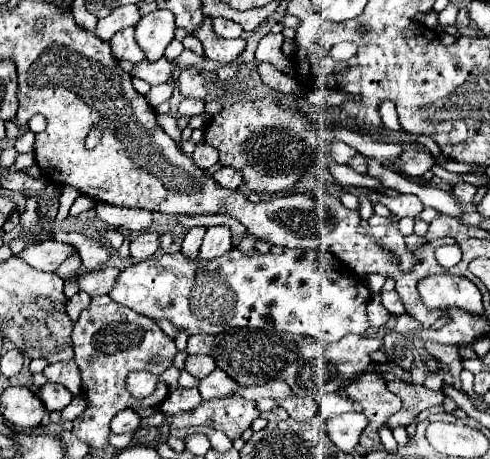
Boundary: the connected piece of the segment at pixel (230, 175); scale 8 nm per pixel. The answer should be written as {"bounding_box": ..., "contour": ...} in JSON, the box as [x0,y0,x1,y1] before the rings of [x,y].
{"bounding_box":[213,167,241,189],"contour":[[[221,167],[213,179],[223,187],[223,189],[237,189],[241,185],[241,173],[231,169],[231,167]]]}

